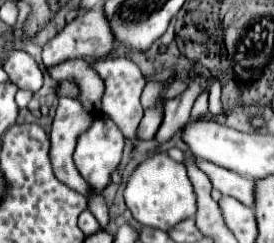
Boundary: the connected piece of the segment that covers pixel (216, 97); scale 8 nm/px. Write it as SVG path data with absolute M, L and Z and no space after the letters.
M214 73L211 74L211 77L213 79L213 84L209 92L209 111L213 114L213 117L215 117L223 113L223 105L220 100L222 87Z

